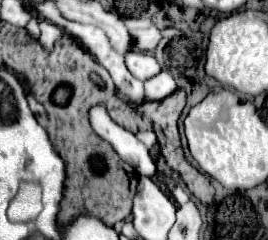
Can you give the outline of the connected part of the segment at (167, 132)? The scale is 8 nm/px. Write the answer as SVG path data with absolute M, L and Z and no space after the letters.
M177 90L161 102L143 102L141 106L137 106L137 110L151 120L161 150L183 150L177 130L177 120L181 116L183 106L185 90Z

